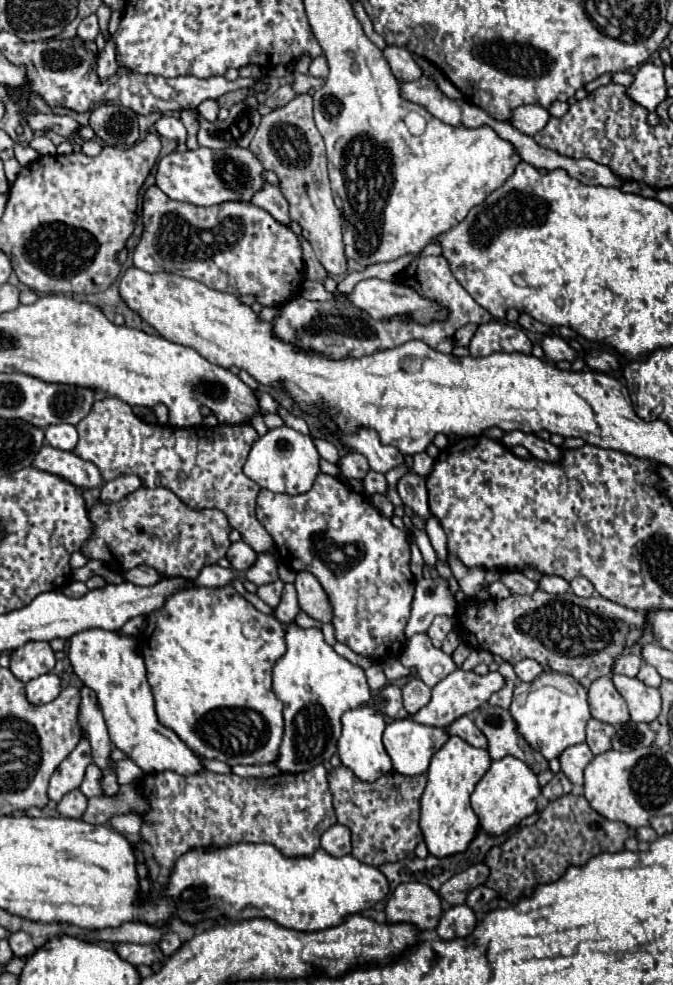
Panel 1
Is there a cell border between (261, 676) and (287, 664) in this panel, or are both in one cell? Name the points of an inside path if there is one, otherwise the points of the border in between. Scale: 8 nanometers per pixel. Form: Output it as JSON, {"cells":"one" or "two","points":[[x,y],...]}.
{"cells":"two","points":[[279,754],[284,736],[283,703],[273,692],[272,671],[275,662],[287,651],[284,639],[285,626]]}

